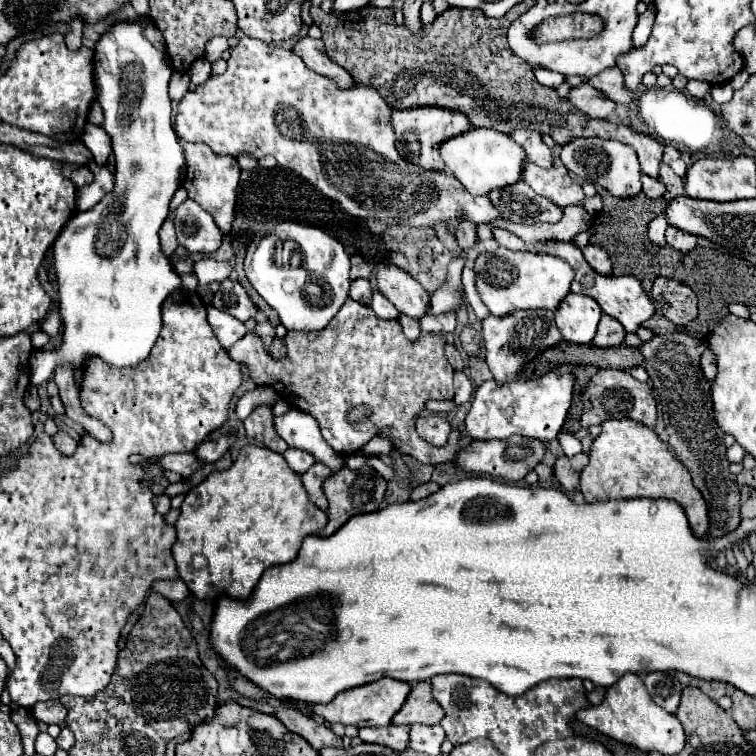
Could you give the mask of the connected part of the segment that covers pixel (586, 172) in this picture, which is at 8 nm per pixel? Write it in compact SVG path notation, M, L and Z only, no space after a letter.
M574 138L572 142L566 142L560 152L560 160L572 172L578 180L598 184L606 188L612 196L628 198L642 190L640 186L640 164L636 152L618 140L602 140L602 138Z

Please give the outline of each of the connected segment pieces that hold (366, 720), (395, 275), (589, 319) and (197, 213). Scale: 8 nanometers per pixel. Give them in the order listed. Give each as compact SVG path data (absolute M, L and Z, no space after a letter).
M376 680L372 684L364 684L358 686L350 692L342 692L338 694L330 704L318 704L312 706L312 712L316 716L322 716L328 724L344 724L344 726L386 726L390 724L392 716L402 708L406 696L410 692L410 684L400 682L400 680Z
M378 262L372 270L376 288L406 316L420 318L428 310L428 294L422 284L390 262Z
M568 294L556 308L556 326L566 342L590 344L600 322L602 308L584 294Z
M186 200L176 208L174 226L178 242L188 252L214 252L222 242L220 228L194 200Z

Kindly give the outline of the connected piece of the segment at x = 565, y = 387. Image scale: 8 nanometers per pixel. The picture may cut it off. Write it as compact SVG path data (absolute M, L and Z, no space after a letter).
M558 366L536 380L514 380L512 384L498 384L486 380L478 386L472 398L472 408L464 420L466 434L474 440L506 440L514 434L550 442L558 436L568 408L572 404L576 376L572 366Z

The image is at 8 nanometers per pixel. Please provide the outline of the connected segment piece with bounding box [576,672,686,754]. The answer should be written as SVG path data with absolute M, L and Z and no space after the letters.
M628 672L626 676L622 676L622 680L618 680L618 684L612 684L610 688L606 688L604 700L598 706L588 706L580 710L576 718L606 736L618 742L632 744L644 752L656 750L660 754L678 754L686 744L686 736L678 718L662 710L658 704L654 704L654 700L646 692L642 678L634 672L632 674Z

